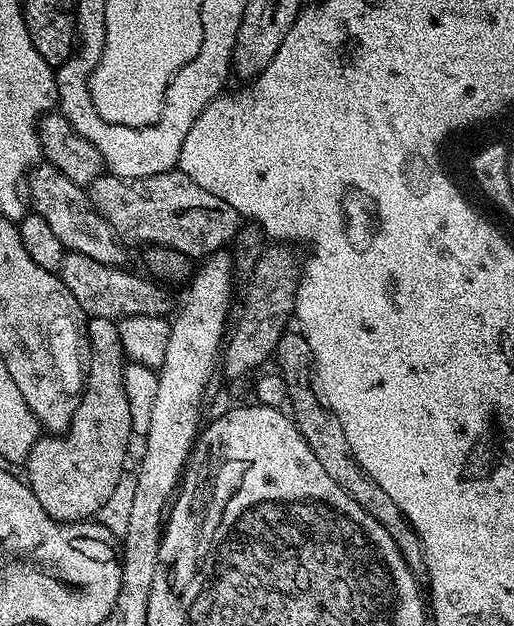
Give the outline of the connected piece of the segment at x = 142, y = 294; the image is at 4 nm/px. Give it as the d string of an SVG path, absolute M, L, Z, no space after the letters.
M67 252L64 255L61 279L66 286L70 299L75 300L80 309L88 317L100 316L103 320L118 321L129 316L159 316L170 317L171 296L162 292L160 285L146 275L134 276L123 266L112 266L93 262L93 258L85 258L85 254Z

